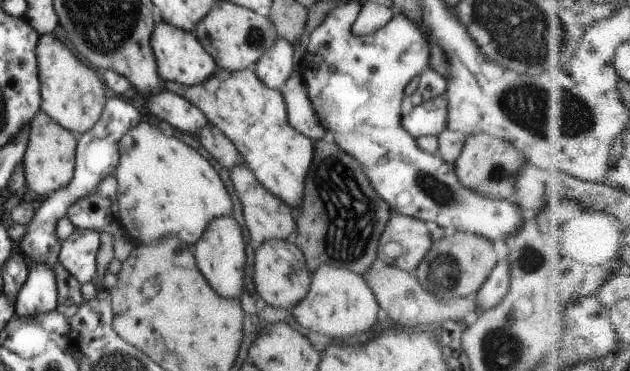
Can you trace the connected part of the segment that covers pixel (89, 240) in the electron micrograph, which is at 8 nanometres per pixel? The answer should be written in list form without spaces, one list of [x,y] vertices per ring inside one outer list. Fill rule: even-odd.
[[[73,228],[71,235],[61,241],[59,263],[80,284],[93,281],[96,277],[96,255],[100,244],[97,231]]]

